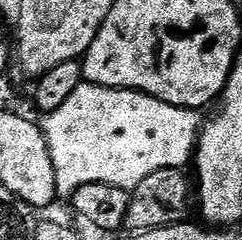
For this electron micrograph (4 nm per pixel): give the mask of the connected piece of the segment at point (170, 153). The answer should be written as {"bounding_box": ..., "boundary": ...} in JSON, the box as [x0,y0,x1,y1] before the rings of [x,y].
{"bounding_box":[41,83,205,195],"boundary":[[[90,83],[79,85],[77,91],[73,91],[73,95],[69,95],[69,99],[65,99],[65,103],[61,103],[61,107],[57,107],[57,111],[46,114],[42,118],[43,121],[41,121],[43,136],[47,138],[47,150],[51,152],[51,162],[55,167],[55,186],[58,192],[60,194],[74,195],[78,189],[85,187],[89,183],[109,183],[133,191],[142,181],[149,179],[149,175],[153,175],[153,171],[183,169],[190,166],[195,155],[195,147],[199,144],[201,130],[205,124],[204,118],[199,117],[202,117],[200,110],[173,107],[161,99],[150,97],[148,93],[134,93],[131,89],[110,89],[109,87],[101,87]]]}

